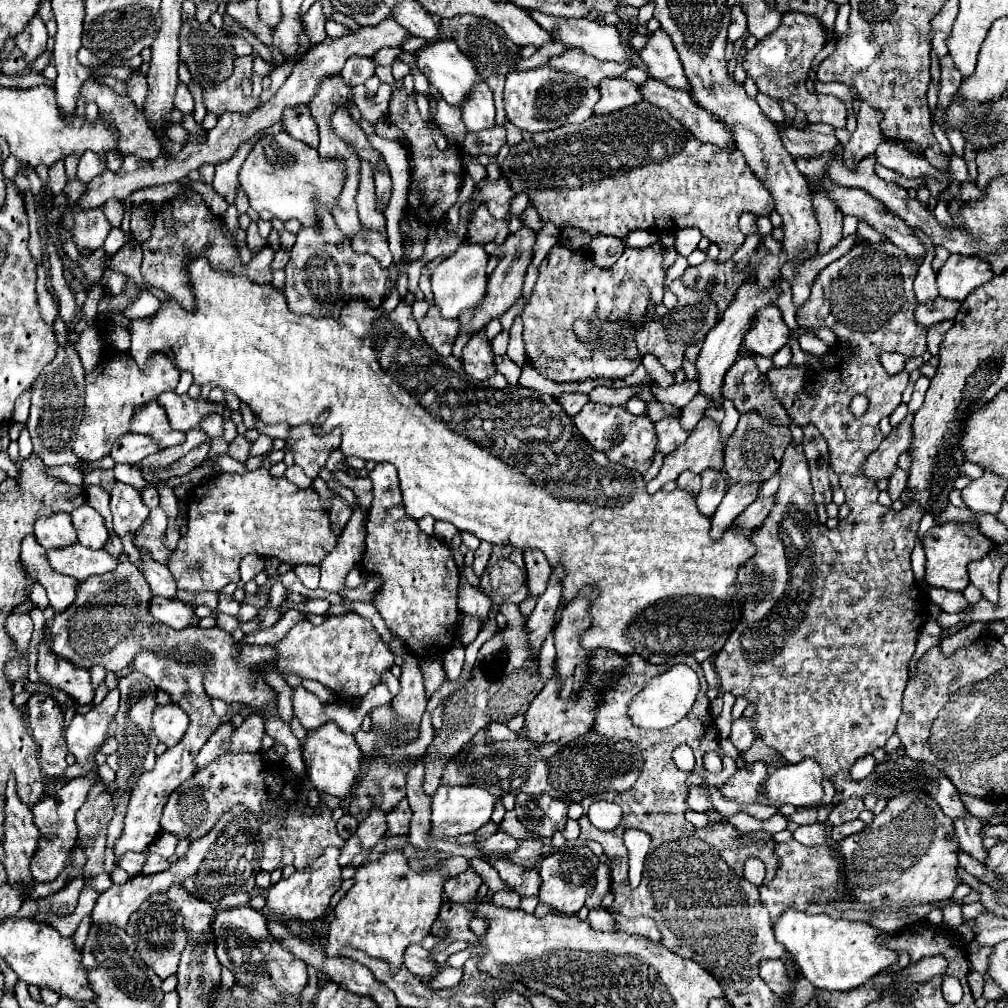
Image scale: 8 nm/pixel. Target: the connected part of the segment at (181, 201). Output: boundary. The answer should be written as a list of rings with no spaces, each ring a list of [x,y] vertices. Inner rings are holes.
[[[188,177],[180,179],[180,191],[184,195],[176,195],[176,197],[164,201],[160,207],[156,207],[156,221],[152,225],[152,237],[146,243],[142,243],[142,253],[144,253],[142,275],[144,275],[146,283],[170,293],[176,301],[180,301],[180,305],[192,307],[192,303],[190,303],[192,293],[188,289],[188,279],[184,275],[184,265],[186,265],[188,257],[206,257],[208,263],[212,267],[216,267],[216,271],[232,271],[232,273],[246,275],[256,283],[271,283],[270,263],[274,259],[274,251],[270,247],[264,247],[258,252],[258,255],[253,256],[251,263],[244,267],[240,263],[240,253],[238,253],[232,237],[226,237],[222,231],[222,221],[206,207],[200,193],[188,189],[188,183],[190,183]],[[164,211],[170,211],[170,215],[174,217],[174,231],[166,225],[164,215],[162,215]]]

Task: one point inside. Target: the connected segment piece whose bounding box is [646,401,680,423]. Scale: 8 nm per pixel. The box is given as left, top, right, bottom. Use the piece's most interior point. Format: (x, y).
(656, 410)

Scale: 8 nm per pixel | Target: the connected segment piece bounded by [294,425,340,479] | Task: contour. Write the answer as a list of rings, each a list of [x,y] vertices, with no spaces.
[[[302,425],[302,451],[294,451],[294,461],[304,469],[304,473],[314,479],[324,467],[332,449],[340,445],[340,429],[324,435],[316,435],[312,425]]]

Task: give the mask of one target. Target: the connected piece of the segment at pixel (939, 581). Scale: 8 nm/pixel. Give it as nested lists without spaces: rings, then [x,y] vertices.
[[[944,523],[934,525],[924,535],[924,553],[926,553],[926,583],[930,587],[942,587],[948,591],[964,591],[970,583],[968,579],[968,563],[974,559],[984,557],[988,551],[992,551],[996,545],[984,537],[978,529],[978,523]]]

